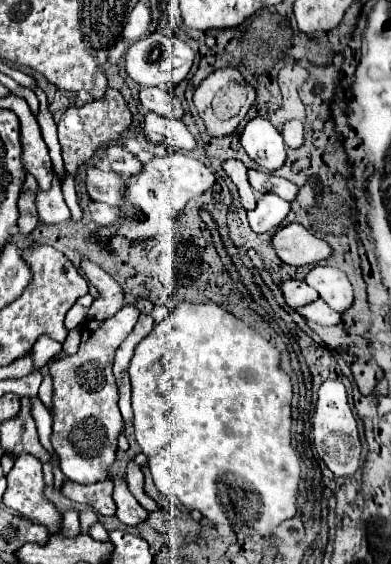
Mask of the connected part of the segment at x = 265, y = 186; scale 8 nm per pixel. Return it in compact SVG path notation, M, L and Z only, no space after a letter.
M249 171L249 181L259 193L275 193L285 201L293 201L297 197L297 185L283 177L277 177L267 171Z

